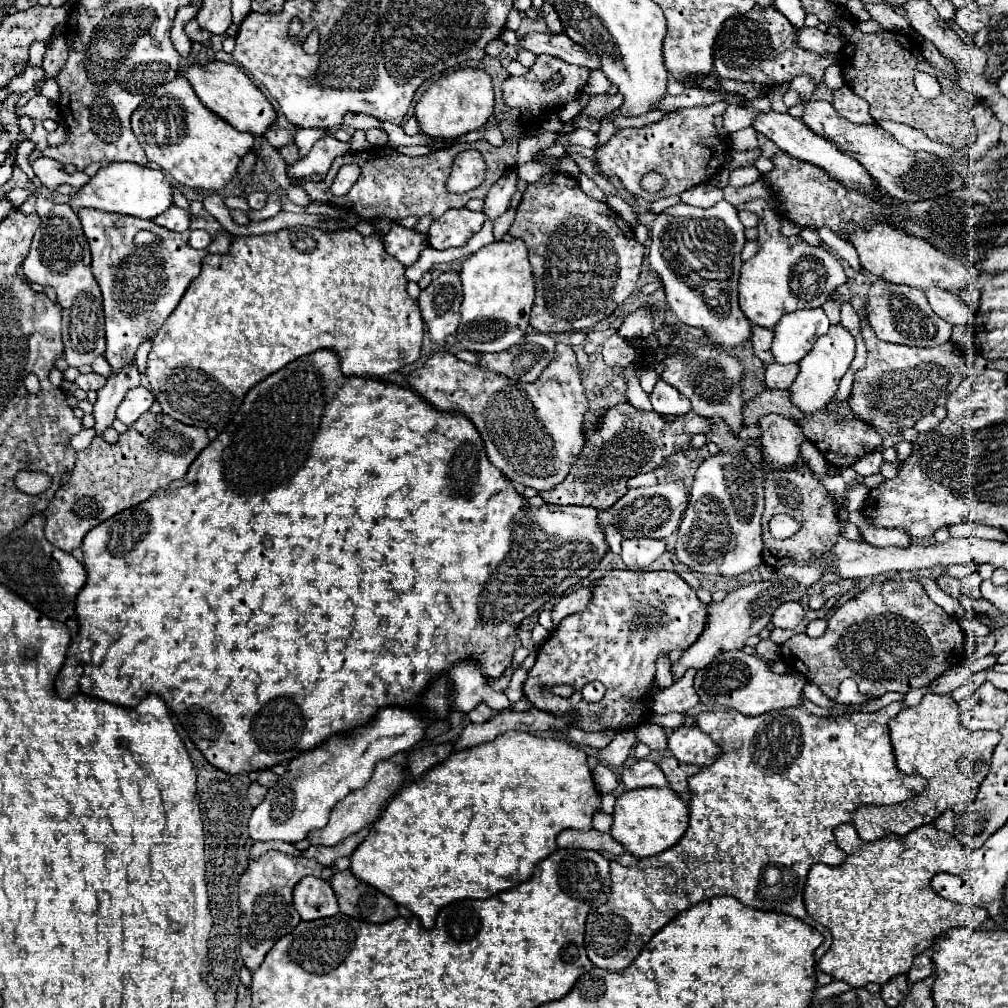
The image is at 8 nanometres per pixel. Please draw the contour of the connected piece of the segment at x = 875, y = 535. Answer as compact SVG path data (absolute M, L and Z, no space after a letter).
M855 510L855 512L849 512L849 518L847 518L851 524L855 524L863 538L867 542L871 542L873 546L899 546L899 548L905 548L909 546L911 542L911 536L905 534L903 530L887 530L887 528L877 528L873 526L873 522L869 522L861 510Z

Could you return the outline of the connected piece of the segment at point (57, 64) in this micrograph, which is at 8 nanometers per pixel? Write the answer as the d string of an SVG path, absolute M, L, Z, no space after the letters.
M59 36L47 44L47 54L43 58L43 70L47 78L57 78L61 66L65 64L65 58L67 58L67 42L63 36Z

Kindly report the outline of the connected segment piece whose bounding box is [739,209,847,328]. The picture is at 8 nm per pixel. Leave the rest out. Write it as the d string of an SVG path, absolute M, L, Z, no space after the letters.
M770 209L769 212L757 212L757 215L759 217L757 242L761 244L761 250L757 252L757 256L743 262L741 278L739 278L739 306L751 324L763 326L763 328L773 328L781 320L781 316L787 312L795 312L801 308L819 308L821 304L825 304L829 292L833 292L837 286L845 284L847 276L845 276L839 260L825 246L819 246L819 248L809 246L798 235L789 238L783 236L779 236L777 239L776 237L769 238L769 236L767 238L766 221L776 221L776 215Z

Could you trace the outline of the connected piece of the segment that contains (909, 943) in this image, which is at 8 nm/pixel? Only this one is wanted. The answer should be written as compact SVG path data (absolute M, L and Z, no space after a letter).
M841 824L835 828L835 842L847 854L845 864L833 868L825 864L815 864L809 870L805 886L807 914L815 922L829 928L833 934L833 944L819 960L819 968L835 980L843 980L853 988L863 988L869 982L887 984L893 976L907 974L915 956L931 948L933 938L941 932L955 926L979 928L987 920L985 908L963 906L945 900L937 896L931 888L931 876L937 873L961 874L972 852L963 842L957 842L957 838L953 838L949 832L937 830L933 824L925 824L909 832L907 836L885 836L869 844L857 836L853 824Z

